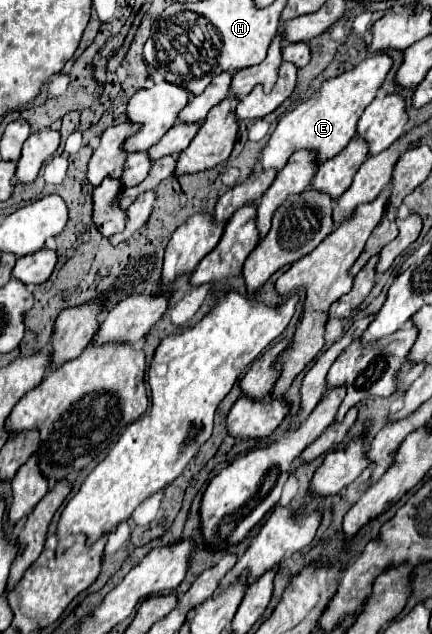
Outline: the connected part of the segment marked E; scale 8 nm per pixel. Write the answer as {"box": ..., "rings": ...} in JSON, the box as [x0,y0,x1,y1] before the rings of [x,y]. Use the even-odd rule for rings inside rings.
{"box":[257,54,391,170],"rings":[[[373,54],[365,58],[361,64],[357,64],[353,70],[343,72],[341,76],[323,82],[319,98],[309,98],[301,102],[299,106],[295,106],[289,114],[285,114],[279,120],[277,128],[269,136],[269,142],[259,152],[259,158],[257,158],[259,166],[263,170],[267,168],[279,170],[285,166],[289,156],[301,148],[315,152],[317,166],[327,162],[335,154],[339,154],[349,144],[349,140],[355,136],[357,120],[361,118],[363,110],[373,102],[389,68],[391,68],[391,58],[387,54]]]}

